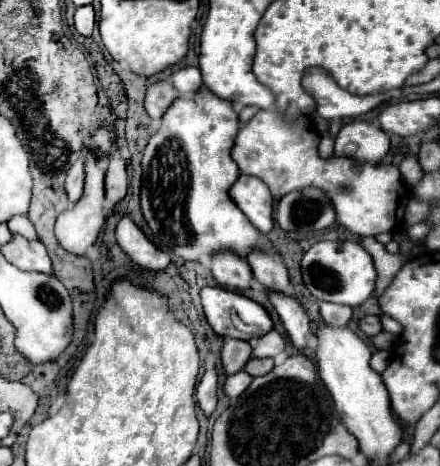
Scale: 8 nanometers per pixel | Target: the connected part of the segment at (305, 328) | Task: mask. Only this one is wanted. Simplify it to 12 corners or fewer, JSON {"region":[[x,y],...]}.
{"region":[[281,292],[269,300],[289,342],[305,350],[313,338],[301,302]]}

